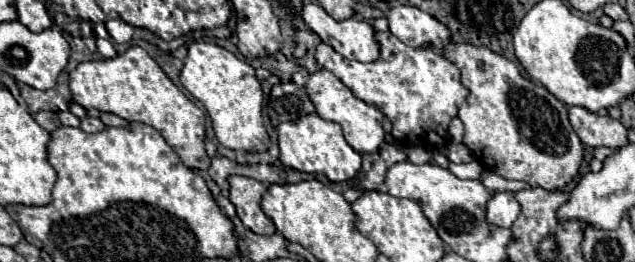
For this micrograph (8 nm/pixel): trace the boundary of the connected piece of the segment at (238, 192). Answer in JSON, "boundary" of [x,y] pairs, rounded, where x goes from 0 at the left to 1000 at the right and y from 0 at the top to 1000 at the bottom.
{"boundary":[[[367,668],[361,676],[361,760],[373,790],[373,821],[383,844],[389,874],[408,897],[430,897],[433,859],[430,844],[414,813],[411,798],[411,760],[419,733],[417,706],[405,683],[395,676],[380,676]]]}

